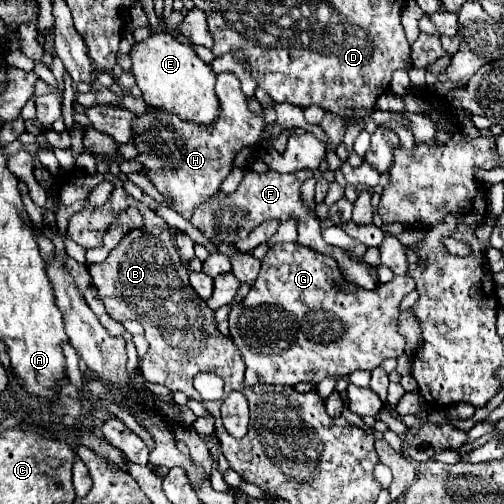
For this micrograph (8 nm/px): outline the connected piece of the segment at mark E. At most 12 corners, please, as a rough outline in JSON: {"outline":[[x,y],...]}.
{"outline":[[168,32],[134,44],[148,106],[212,124],[216,72]]}

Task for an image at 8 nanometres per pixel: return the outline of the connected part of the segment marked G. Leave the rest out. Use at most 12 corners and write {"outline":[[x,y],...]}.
{"outline":[[272,246],[228,318],[246,384],[318,384],[402,356],[410,276],[356,288]]}

